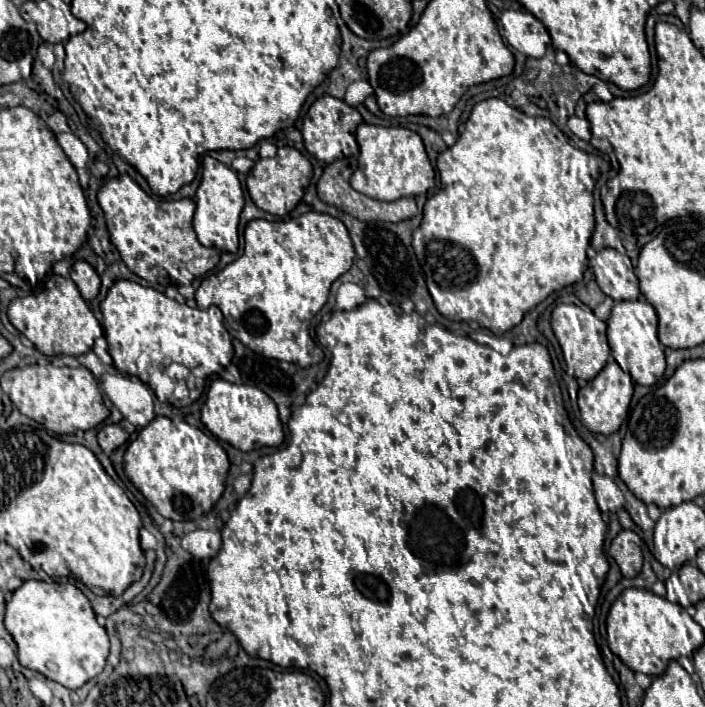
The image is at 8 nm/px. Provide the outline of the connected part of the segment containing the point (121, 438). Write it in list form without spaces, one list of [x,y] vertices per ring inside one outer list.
[[[106,423],[100,431],[98,431],[98,443],[102,447],[102,451],[114,451],[120,445],[124,445],[128,441],[128,433],[114,423]]]

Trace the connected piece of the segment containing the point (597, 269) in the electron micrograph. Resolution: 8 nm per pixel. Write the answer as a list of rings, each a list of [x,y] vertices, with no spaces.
[[[602,249],[592,261],[592,269],[598,287],[614,301],[636,301],[640,297],[638,279],[626,253]]]

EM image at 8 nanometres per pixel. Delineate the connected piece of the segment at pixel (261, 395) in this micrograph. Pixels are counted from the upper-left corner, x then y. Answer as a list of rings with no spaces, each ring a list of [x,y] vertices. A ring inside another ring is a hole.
[[[214,379],[202,405],[202,423],[220,441],[230,443],[240,451],[252,451],[258,447],[278,447],[284,441],[284,429],[278,417],[276,403],[258,387],[234,385],[224,379]]]

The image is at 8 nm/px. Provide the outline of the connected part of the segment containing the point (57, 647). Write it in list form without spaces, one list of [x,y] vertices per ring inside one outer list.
[[[24,581],[6,603],[6,629],[18,645],[22,667],[42,673],[68,689],[78,689],[102,673],[110,641],[104,627],[98,625],[88,597],[70,583]]]

